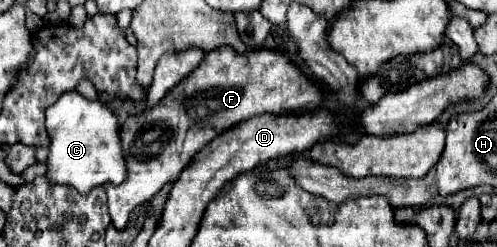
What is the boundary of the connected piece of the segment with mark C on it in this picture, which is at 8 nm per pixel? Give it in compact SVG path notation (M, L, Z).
M64 93L52 107L46 109L46 127L50 135L48 179L58 185L70 185L78 193L88 195L92 187L112 183L120 185L128 171L120 143L120 123L112 109L98 99L90 101L80 93Z

